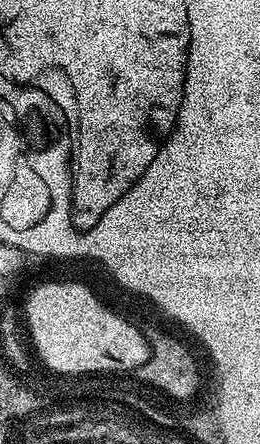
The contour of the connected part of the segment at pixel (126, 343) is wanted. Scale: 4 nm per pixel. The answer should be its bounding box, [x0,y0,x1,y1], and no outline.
[23,280,147,374]

